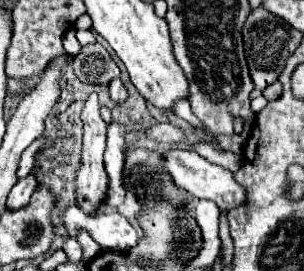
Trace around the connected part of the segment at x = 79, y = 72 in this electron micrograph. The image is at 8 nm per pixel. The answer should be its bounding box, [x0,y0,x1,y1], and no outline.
[72,44,120,84]

